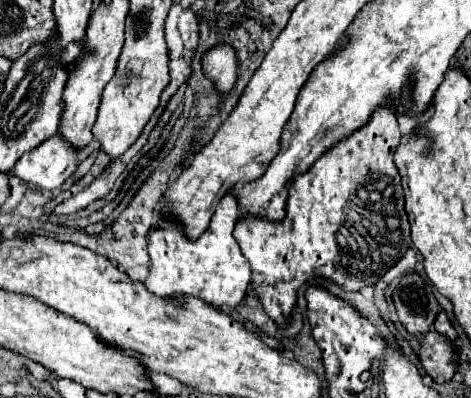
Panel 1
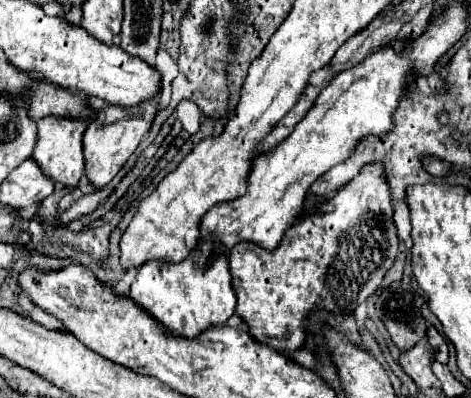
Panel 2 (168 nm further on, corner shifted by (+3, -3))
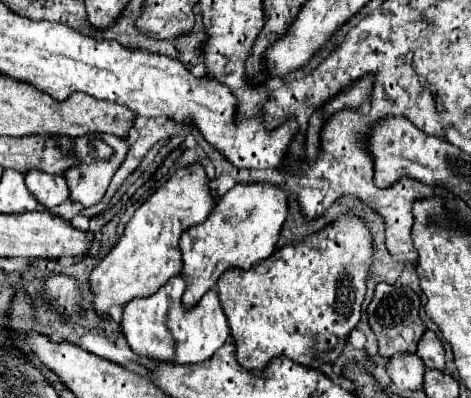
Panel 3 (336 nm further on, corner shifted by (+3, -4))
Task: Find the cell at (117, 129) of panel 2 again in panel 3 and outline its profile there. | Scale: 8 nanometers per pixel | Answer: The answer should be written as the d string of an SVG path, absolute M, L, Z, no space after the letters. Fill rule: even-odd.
M82 136L78 140L74 140L74 154L80 160L80 166L70 168L64 176L66 176L66 184L70 188L70 200L80 202L84 208L90 208L94 204L98 204L106 190L108 184L114 176L114 172L120 168L122 160L126 158L128 152L128 144L124 140L112 140L112 136ZM96 152L96 156L94 156Z

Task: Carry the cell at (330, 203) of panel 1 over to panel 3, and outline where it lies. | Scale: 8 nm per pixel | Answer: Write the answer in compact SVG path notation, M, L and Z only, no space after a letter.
M348 214L344 216L342 220L334 222L332 228L326 226L324 230L312 234L312 236L306 236L304 240L300 242L292 242L280 250L276 250L272 256L268 256L266 260L258 262L254 268L250 270L238 270L238 268L232 268L228 272L222 274L222 278L218 280L218 298L220 298L220 304L222 304L222 310L228 318L228 326L230 326L230 334L232 334L232 340L234 340L234 346L236 346L236 360L238 364L242 364L242 368L246 370L264 370L266 364L274 358L274 356L286 356L290 360L294 360L296 364L302 364L302 366L312 366L312 368L320 368L322 364L332 364L336 362L336 358L342 354L344 350L344 344L346 344L346 338L348 334L356 328L356 324L360 322L360 306L362 306L362 300L364 300L364 294L366 294L366 278L368 278L368 268L372 266L372 254L374 254L374 248L372 248L372 238L370 238L370 232L366 228L366 222L354 214Z

